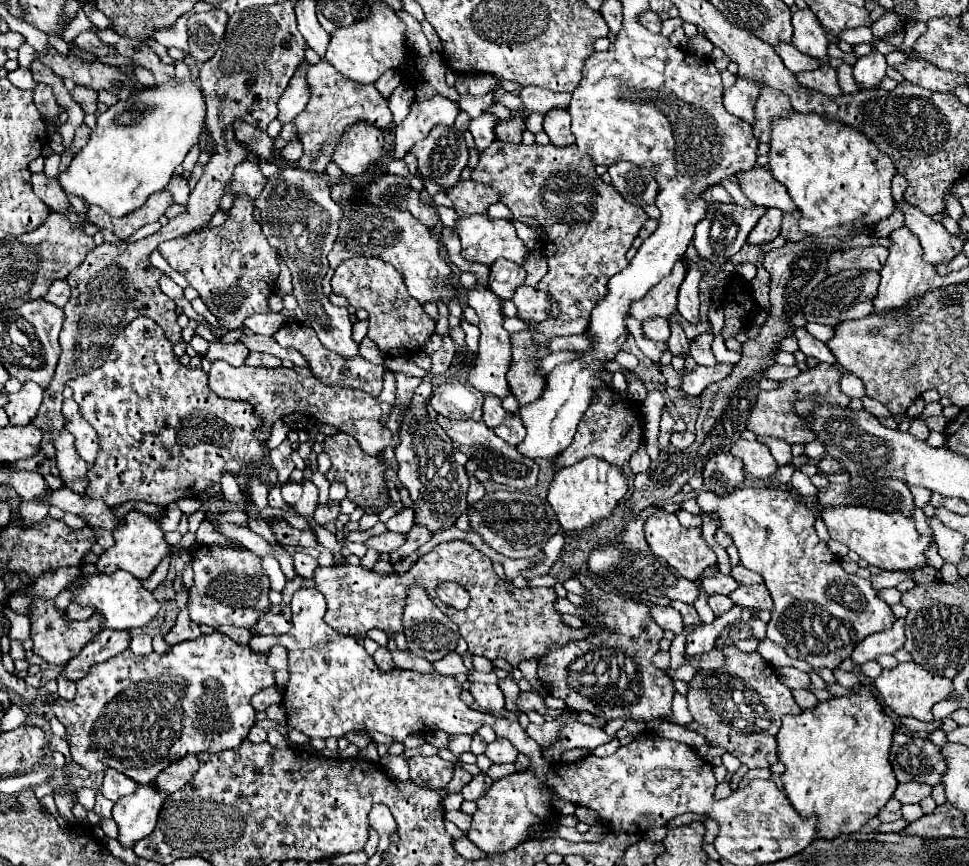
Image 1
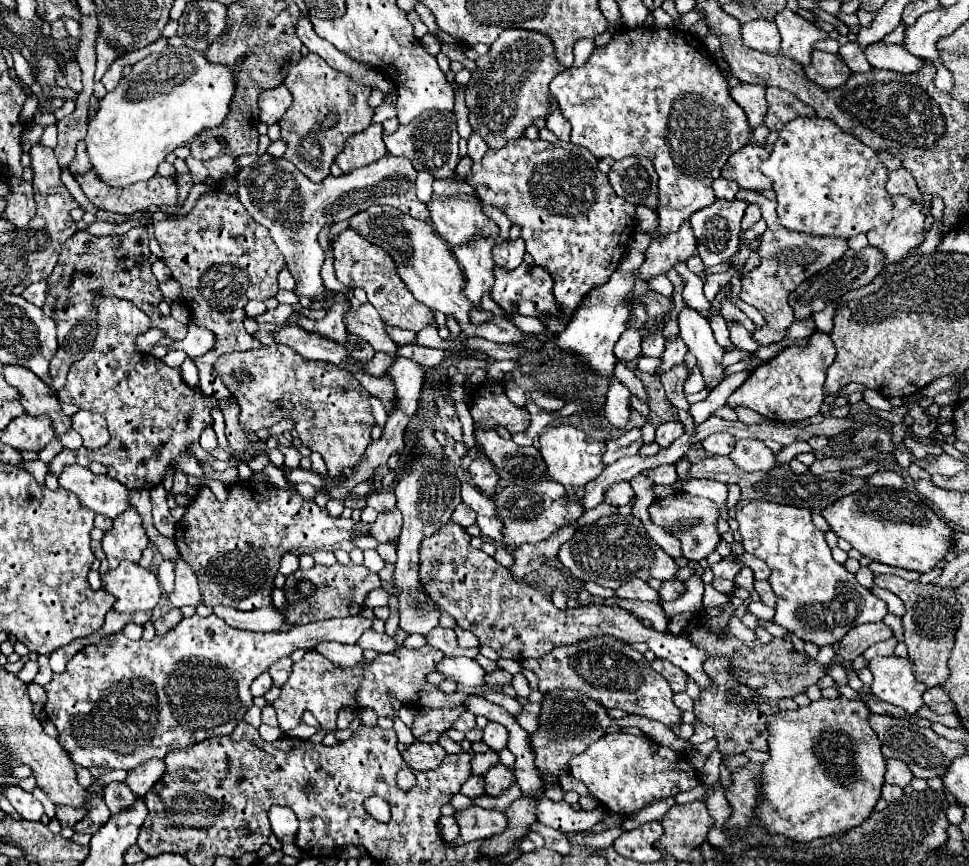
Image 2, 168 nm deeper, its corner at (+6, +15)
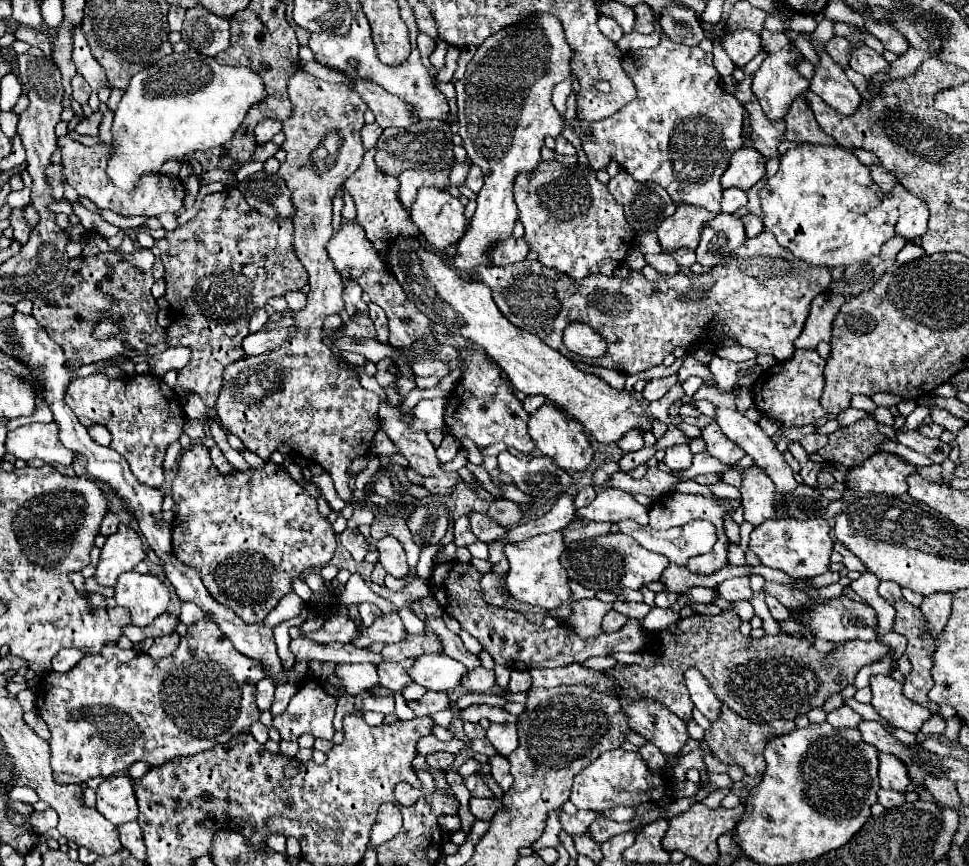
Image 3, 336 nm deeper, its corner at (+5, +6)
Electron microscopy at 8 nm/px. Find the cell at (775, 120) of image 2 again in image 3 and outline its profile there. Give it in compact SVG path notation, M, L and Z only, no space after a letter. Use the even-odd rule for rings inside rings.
M801 96L797 98L797 102L793 102L793 106L789 110L789 118L785 118L785 124L787 124L787 134L785 134L787 140L793 140L797 144L805 144L805 142L809 142L809 144L827 144L827 146L837 144L831 136L827 136L819 128L807 100L801 98Z

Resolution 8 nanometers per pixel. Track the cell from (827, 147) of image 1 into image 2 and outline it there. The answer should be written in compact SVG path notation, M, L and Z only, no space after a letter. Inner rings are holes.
M796 117L788 121L760 169L774 181L778 223L790 231L850 239L856 233L884 229L894 217L892 197L886 191L888 169L874 149L844 133L830 119Z

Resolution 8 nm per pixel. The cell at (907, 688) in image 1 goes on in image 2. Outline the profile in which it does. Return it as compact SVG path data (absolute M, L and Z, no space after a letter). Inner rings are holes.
M874 657L868 663L874 675L872 693L886 703L898 705L914 715L922 705L926 685L916 679L912 661L908 657Z

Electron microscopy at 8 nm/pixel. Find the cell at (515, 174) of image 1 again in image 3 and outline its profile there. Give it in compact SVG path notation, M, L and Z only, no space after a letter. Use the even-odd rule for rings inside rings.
M553 160L541 162L533 174L519 174L515 182L515 204L519 208L519 220L525 226L525 240L539 254L539 262L571 278L585 278L589 274L611 276L635 242L623 206L595 178L595 170L583 164L565 166Z

